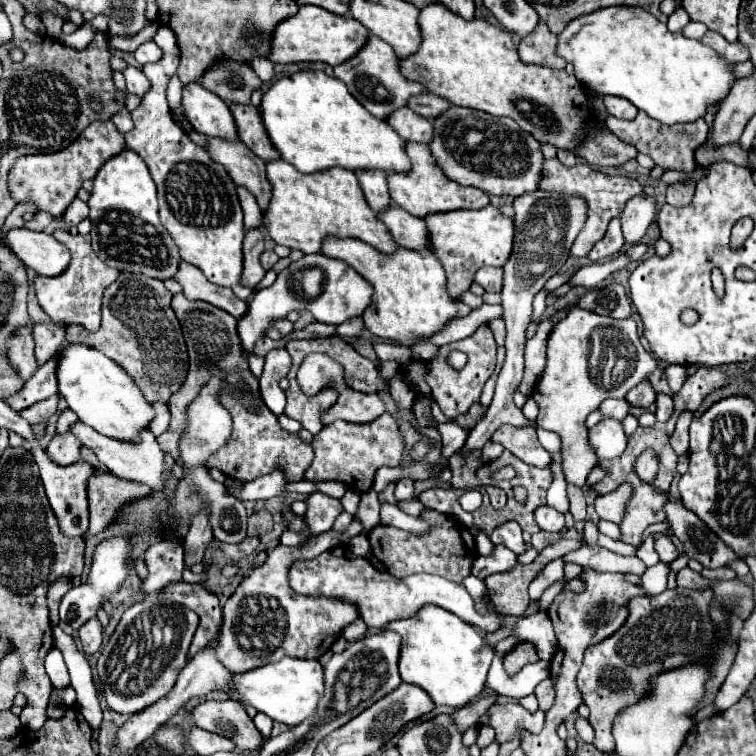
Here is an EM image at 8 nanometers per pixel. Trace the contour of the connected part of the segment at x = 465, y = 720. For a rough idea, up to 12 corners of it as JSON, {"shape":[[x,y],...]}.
{"shape":[[494,697],[478,701],[450,713],[460,733],[478,725],[480,717],[494,703]]}

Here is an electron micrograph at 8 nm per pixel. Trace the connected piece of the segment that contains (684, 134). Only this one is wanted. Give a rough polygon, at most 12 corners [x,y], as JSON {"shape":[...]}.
{"shape":[[646,113],[606,119],[624,143],[664,169],[694,171],[704,119],[662,125]]}

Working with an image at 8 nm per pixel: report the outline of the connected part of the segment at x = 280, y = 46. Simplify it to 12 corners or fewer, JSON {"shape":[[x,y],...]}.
{"shape":[[314,5],[282,21],[272,63],[354,57],[370,31]]}

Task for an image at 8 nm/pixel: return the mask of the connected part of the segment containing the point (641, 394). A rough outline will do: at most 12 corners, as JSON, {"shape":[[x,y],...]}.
{"shape":[[648,379],[626,393],[632,407],[650,409],[656,391]]}

